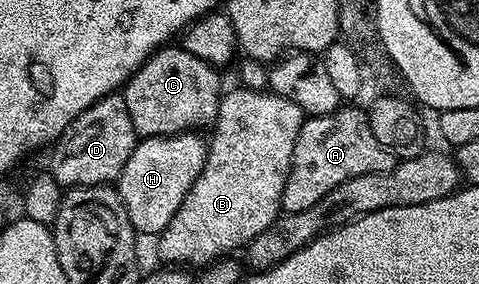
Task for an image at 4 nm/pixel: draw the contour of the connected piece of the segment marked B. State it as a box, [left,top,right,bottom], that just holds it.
[157,86,304,265]

